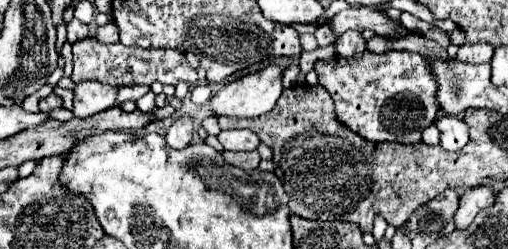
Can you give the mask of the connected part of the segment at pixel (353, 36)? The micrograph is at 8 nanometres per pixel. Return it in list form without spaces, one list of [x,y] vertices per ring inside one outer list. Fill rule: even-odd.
[[[349,30],[337,40],[337,56],[341,58],[353,58],[357,52],[365,50],[365,40],[361,38],[361,32]]]

